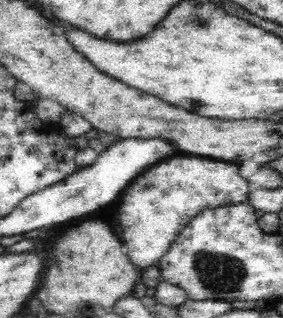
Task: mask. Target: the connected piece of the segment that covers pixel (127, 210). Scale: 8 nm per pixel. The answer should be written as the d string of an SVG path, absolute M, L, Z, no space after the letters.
M171 156L146 168L136 176L123 190L119 202L119 222L123 228L122 242L125 242L125 253L134 265L142 271L157 266L158 258L163 256L168 244L183 230L191 219L204 208L215 205L237 204L248 200L248 181L239 174L239 164L209 160L201 156Z

